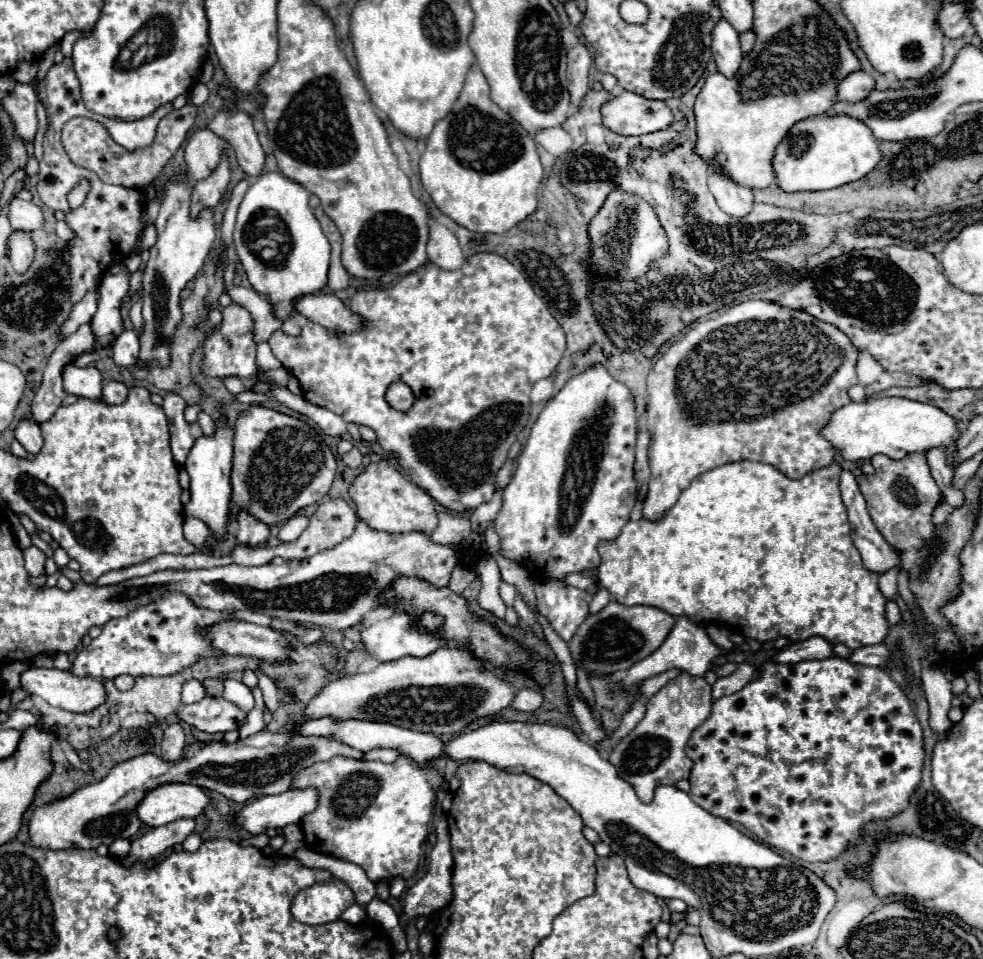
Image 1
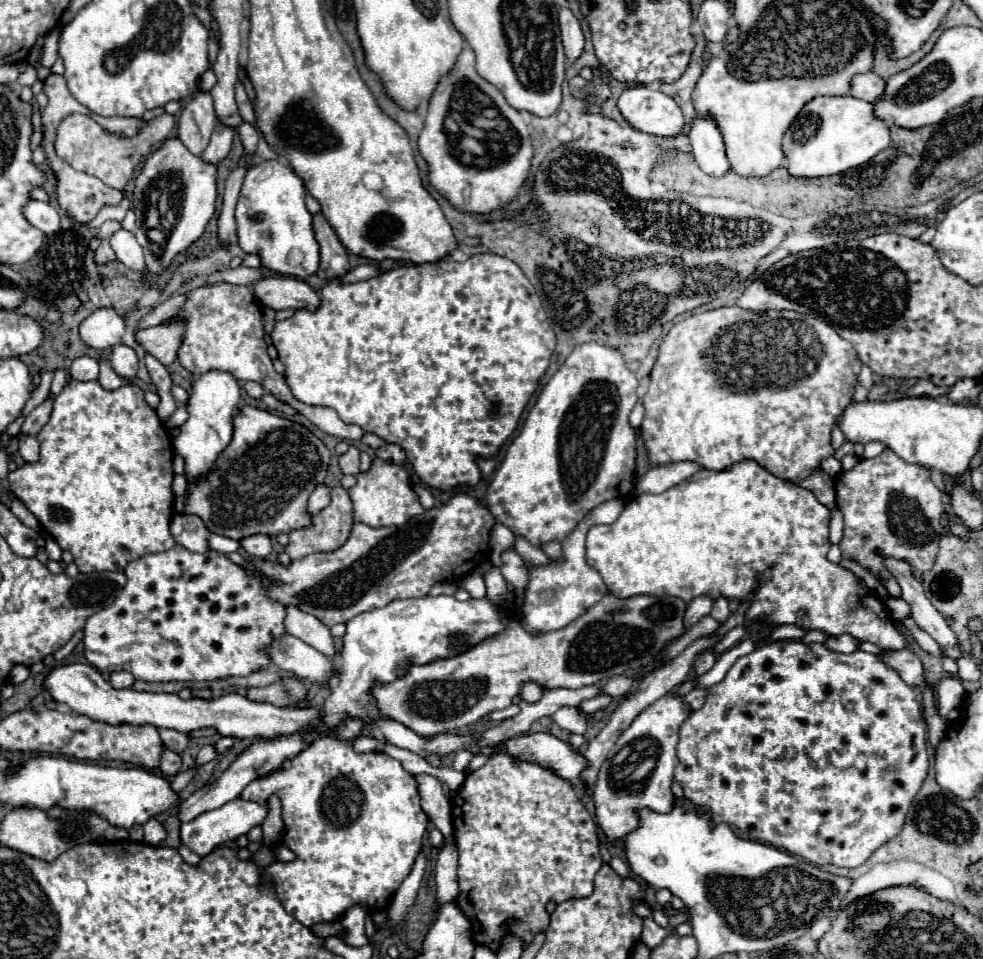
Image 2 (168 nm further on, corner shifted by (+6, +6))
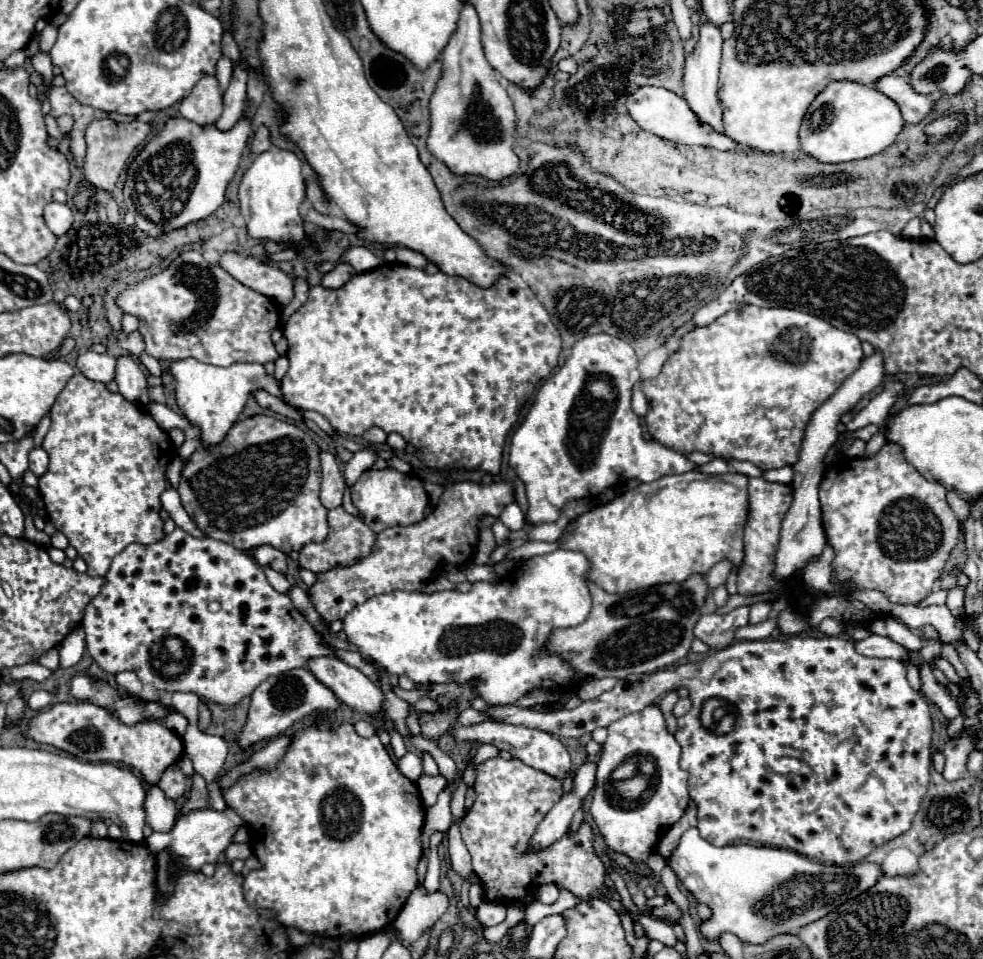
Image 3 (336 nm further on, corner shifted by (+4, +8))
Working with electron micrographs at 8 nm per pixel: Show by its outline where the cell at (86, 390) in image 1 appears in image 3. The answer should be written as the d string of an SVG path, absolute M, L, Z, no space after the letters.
M92 350L82 352L76 360L76 368L90 380L98 382L110 382L114 378L114 368L116 368L116 358L106 356L106 354L96 354Z

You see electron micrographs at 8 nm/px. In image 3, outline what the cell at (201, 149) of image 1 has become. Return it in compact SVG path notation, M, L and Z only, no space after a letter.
M204 76L180 102L180 116L198 126L212 126L222 114L222 90L214 76Z

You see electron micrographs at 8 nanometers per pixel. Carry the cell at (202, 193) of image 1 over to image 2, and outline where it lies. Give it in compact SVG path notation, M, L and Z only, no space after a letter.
M216 124L214 132L212 132L212 138L210 138L210 144L208 148L204 150L202 158L206 162L212 162L212 164L218 164L222 158L226 158L226 154L230 152L230 146L232 146L232 138L236 134L236 128L230 128L230 126L224 126L224 124Z

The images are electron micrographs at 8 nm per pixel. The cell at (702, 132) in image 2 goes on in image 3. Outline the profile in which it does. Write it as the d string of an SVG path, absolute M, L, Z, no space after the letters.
M710 22L700 26L700 38L694 46L694 50L686 56L684 64L684 100L688 102L690 110L696 114L698 122L704 126L710 126L714 132L724 134L724 122L722 122L722 106L718 102L716 90L718 90L718 68L720 68L720 52L722 52L722 36L716 26Z

